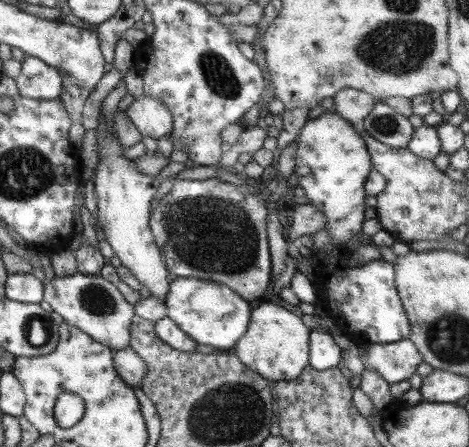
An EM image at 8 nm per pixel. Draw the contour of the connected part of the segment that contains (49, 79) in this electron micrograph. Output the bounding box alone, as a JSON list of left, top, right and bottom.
[16,55,61,100]

